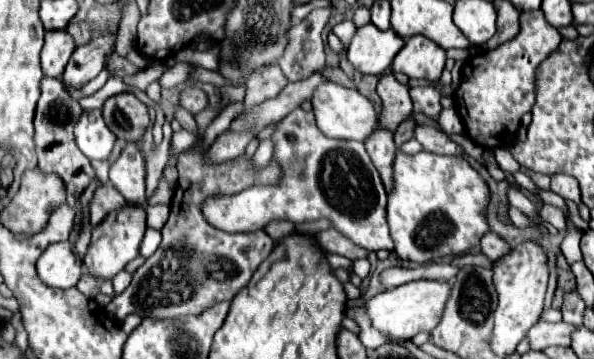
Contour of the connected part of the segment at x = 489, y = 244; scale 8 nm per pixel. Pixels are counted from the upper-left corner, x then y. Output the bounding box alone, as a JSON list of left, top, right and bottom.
[479,232,511,260]

